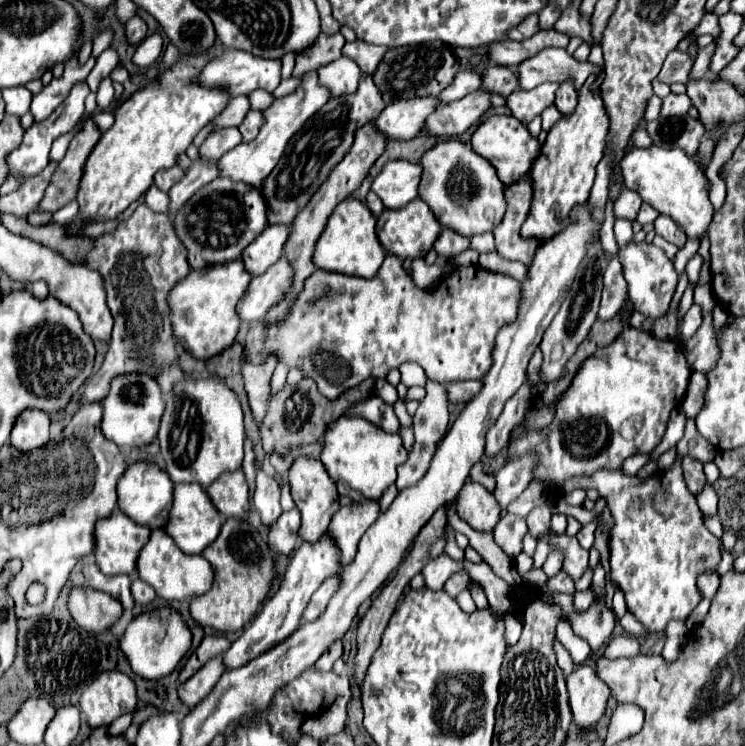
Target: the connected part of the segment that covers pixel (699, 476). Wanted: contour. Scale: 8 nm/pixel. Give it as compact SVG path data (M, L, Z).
M683 456L683 474L685 474L685 482L691 494L699 494L703 484L707 484L705 474L703 474L703 464L689 456Z

